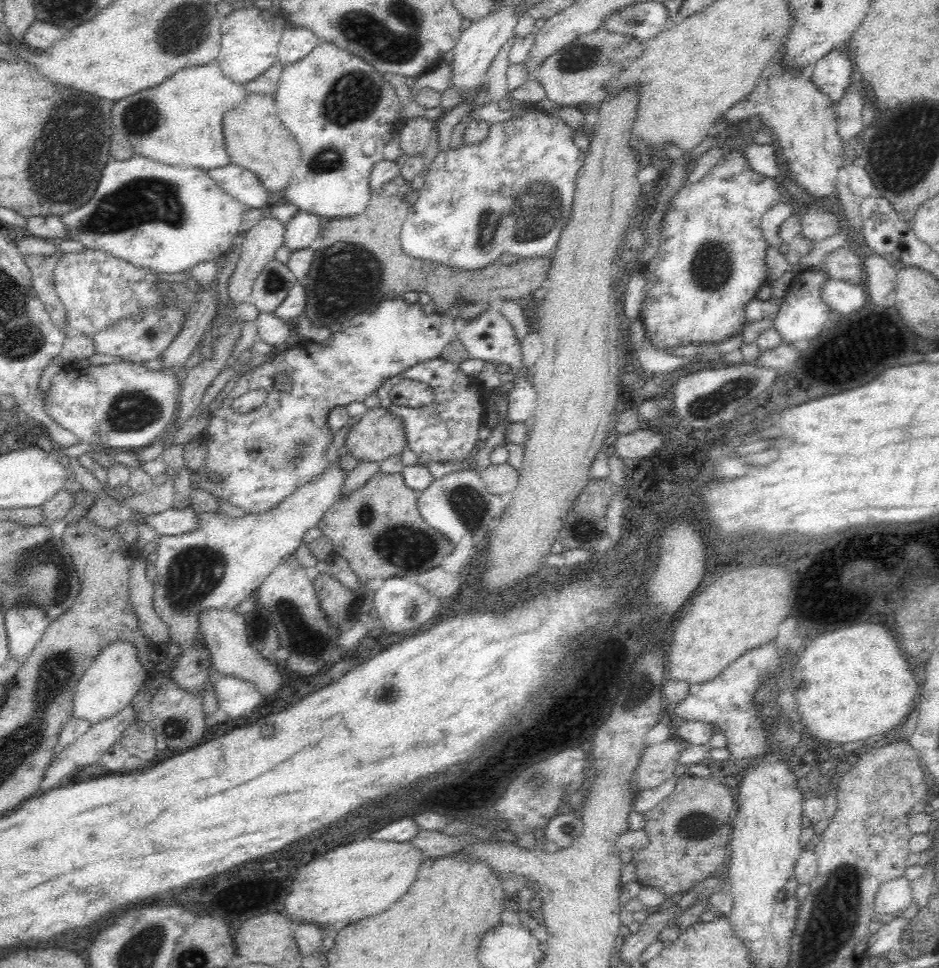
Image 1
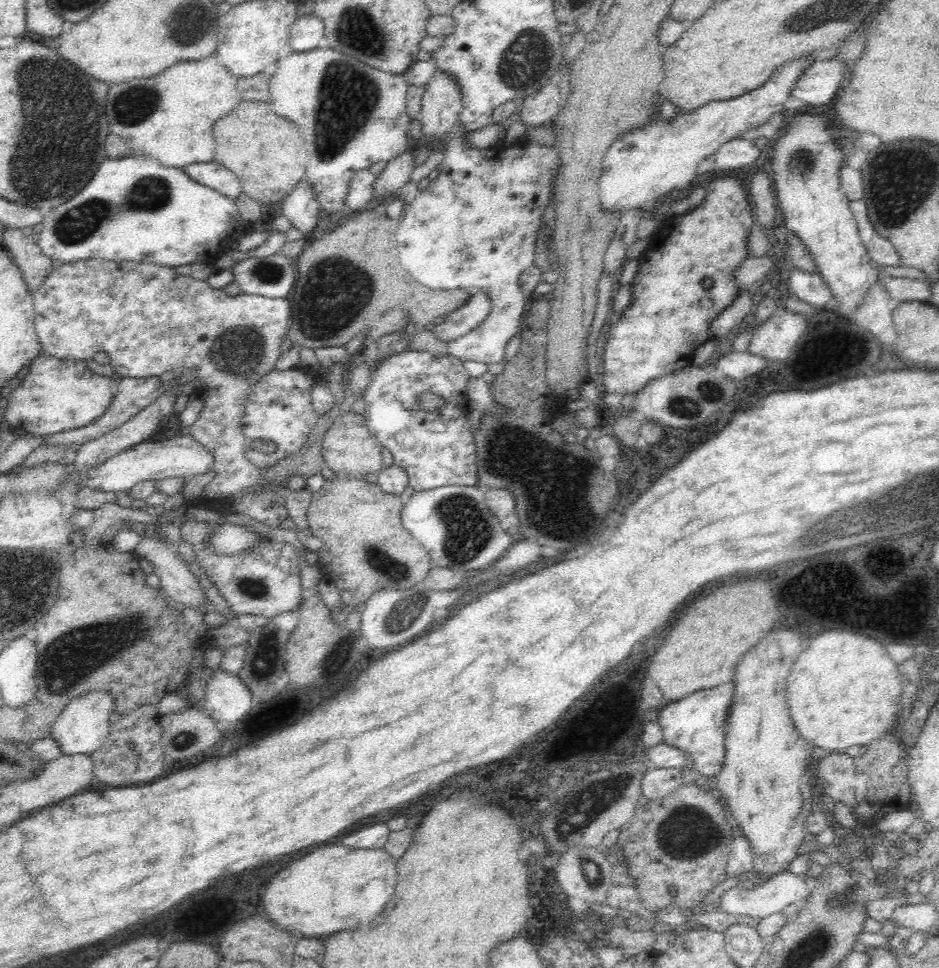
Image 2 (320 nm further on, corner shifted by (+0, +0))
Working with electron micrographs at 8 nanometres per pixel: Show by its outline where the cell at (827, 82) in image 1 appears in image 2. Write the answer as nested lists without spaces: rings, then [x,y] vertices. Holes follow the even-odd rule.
[[[816,58],[798,76],[790,95],[802,100],[808,106],[831,104],[837,96],[844,72],[844,64],[838,58]]]

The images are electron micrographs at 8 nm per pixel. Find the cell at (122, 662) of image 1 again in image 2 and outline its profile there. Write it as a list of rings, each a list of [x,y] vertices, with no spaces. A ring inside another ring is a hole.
[[[92,691],[73,698],[52,725],[50,738],[58,743],[62,755],[91,755],[107,741],[110,732],[108,717],[112,714],[112,708],[114,699],[106,691]]]

